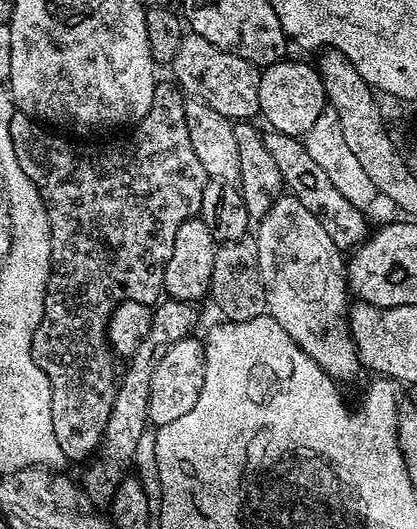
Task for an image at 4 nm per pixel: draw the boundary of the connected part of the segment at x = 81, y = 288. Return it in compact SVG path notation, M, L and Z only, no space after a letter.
M182 112L175 121L175 134L169 138L169 152L123 152L119 160L109 162L109 170L105 170L105 178L99 174L87 174L87 166L79 164L73 168L83 168L83 172L71 172L71 180L65 180L61 186L35 186L39 191L39 197L49 218L51 230L51 274L47 279L47 291L43 298L43 318L33 334L31 353L38 368L43 371L49 380L51 391L51 409L53 410L53 434L57 438L57 446L65 454L68 462L83 460L87 462L94 457L99 450L99 444L103 441L105 426L109 422L109 414L113 410L113 402L117 398L117 390L121 379L121 368L117 363L117 357L111 351L111 344L107 340L107 323L113 314L113 310L121 302L132 300L142 304L156 305L160 303L164 295L163 279L165 278L165 266L173 254L173 238L177 238L177 230L187 220L196 219L202 210L202 190L209 179L205 166L201 166L197 153L193 150L193 142L189 142L189 128L185 126L185 116Z

